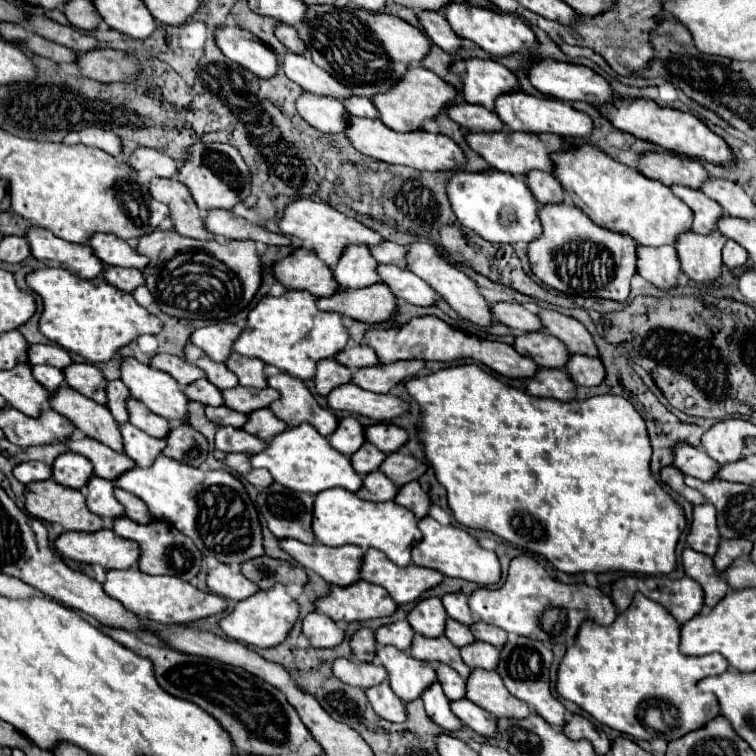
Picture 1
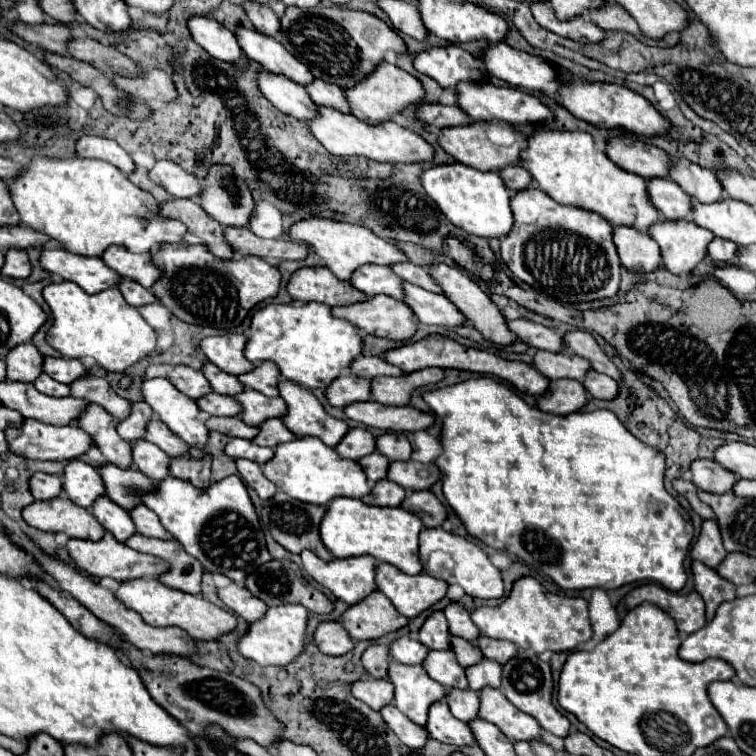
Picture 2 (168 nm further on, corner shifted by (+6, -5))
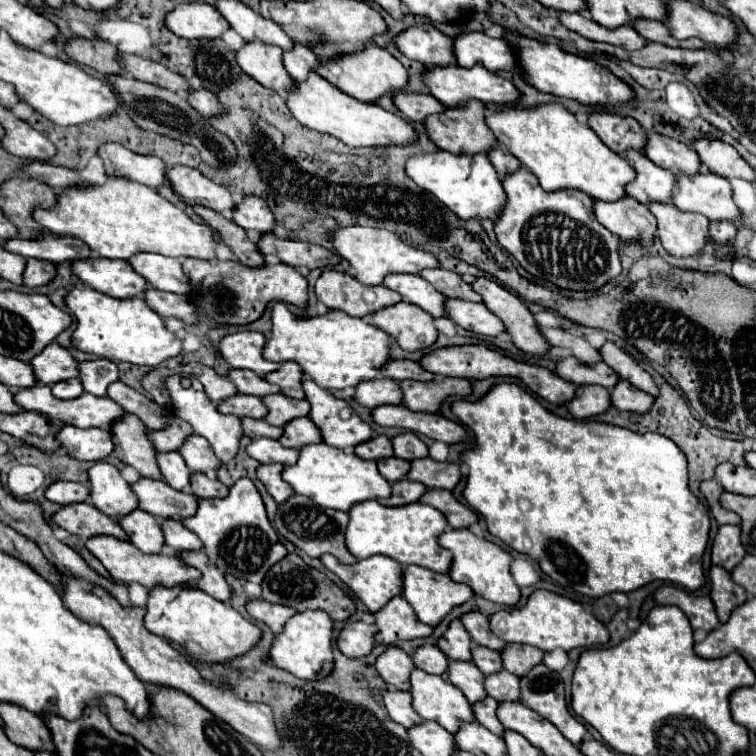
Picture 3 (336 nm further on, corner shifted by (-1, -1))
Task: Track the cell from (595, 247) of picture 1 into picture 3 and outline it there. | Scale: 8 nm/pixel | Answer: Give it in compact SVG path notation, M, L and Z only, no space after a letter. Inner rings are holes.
M525 167L505 175L501 183L507 203L495 221L497 241L533 277L561 289L591 291L603 287L621 273L617 255L619 241L595 219L591 209L593 199L589 195L583 191L547 193Z

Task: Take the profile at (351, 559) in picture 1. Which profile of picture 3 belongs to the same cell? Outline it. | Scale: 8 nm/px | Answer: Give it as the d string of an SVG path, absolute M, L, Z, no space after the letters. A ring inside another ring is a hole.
M323 555L321 561L325 563L325 567L329 571L333 571L349 589L353 589L353 593L367 605L367 609L371 613L377 613L381 607L385 607L385 603L397 595L403 593L403 567L389 559L389 557L383 557L383 555L373 555L369 559L363 559L363 561L357 561L355 565L345 565L341 561L337 561L335 557L331 555Z

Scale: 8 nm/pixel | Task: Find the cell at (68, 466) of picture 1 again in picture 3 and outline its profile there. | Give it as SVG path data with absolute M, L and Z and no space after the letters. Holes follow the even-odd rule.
M95 463L89 469L89 487L89 501L109 517L125 517L137 509L137 495L115 465Z

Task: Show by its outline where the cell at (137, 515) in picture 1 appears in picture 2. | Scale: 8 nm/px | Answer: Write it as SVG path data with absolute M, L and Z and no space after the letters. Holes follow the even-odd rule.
M138 503L134 509L130 509L130 517L136 525L136 531L146 537L158 537L158 539L172 539L168 531L164 531L158 515L150 509L146 509L142 503Z

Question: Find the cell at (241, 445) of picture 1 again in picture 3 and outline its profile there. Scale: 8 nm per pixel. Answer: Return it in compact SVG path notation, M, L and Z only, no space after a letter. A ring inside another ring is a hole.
M253 439L253 443L247 447L247 453L259 463L281 463L281 465L297 461L299 455L297 449L281 447L281 443L275 439Z

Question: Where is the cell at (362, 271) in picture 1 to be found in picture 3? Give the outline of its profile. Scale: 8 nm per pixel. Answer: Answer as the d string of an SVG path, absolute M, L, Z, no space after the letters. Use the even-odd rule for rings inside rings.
M405 273L387 275L383 285L401 293L407 303L421 307L423 311L431 313L433 317L447 317L445 315L445 295L439 293L421 275L405 275Z

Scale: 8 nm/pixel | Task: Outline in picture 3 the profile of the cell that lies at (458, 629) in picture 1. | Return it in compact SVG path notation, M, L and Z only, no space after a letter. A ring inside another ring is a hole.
M481 645L473 647L473 663L485 673L485 675L493 675L497 671L503 671L503 659L499 651L491 651L485 649Z

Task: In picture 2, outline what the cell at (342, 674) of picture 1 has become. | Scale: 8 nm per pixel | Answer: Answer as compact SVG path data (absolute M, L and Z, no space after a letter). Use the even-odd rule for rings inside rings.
M388 677L386 679L360 679L350 685L350 693L356 699L370 705L374 711L378 711L378 707L392 703L394 685L390 683Z

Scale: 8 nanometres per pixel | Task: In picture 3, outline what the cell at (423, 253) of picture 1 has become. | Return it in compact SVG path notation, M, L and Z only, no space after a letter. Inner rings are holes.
M481 277L473 283L473 289L481 293L483 303L491 313L495 313L507 327L511 341L525 353L531 355L547 355L551 345L545 343L545 337L539 331L539 325L529 311L527 303L519 299L519 295L511 293L497 281L489 277Z

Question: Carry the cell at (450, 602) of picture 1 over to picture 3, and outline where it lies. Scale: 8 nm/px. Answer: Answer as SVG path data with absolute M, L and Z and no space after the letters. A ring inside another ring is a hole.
M473 611L473 613L463 615L461 621L463 621L465 629L469 631L469 635L473 637L473 641L475 641L477 645L483 645L483 647L493 649L493 651L503 651L503 649L507 647L505 641L501 641L497 635L491 633L491 627L489 627L489 619L487 619L487 615Z

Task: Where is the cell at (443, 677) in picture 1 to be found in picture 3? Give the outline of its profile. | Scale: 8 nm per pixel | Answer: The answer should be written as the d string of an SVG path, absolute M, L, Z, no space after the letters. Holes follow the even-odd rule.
M487 697L487 699L483 699L481 703L475 703L475 705L473 705L473 713L475 713L475 719L477 719L483 727L487 727L491 733L503 737L505 727L503 727L501 721L497 719L497 707L499 707L499 703L497 703L495 699L489 699L489 697Z

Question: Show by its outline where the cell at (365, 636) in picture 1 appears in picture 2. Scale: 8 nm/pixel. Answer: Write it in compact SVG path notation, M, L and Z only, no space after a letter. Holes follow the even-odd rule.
M370 645L362 653L362 665L374 679L386 677L386 671L388 671L388 647L386 645Z

